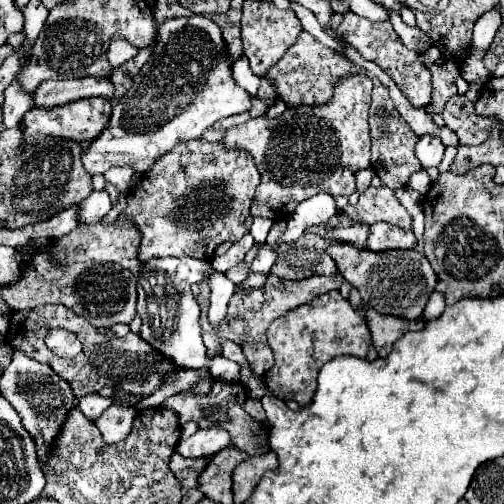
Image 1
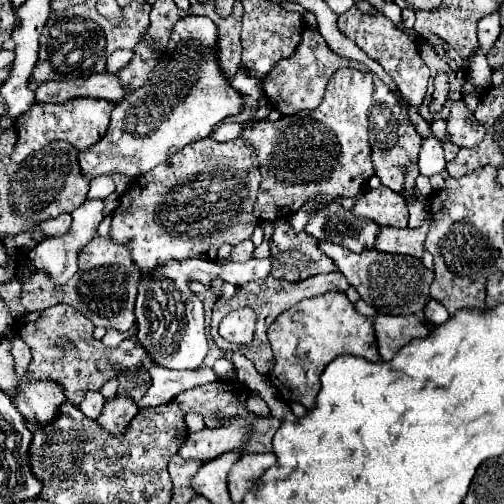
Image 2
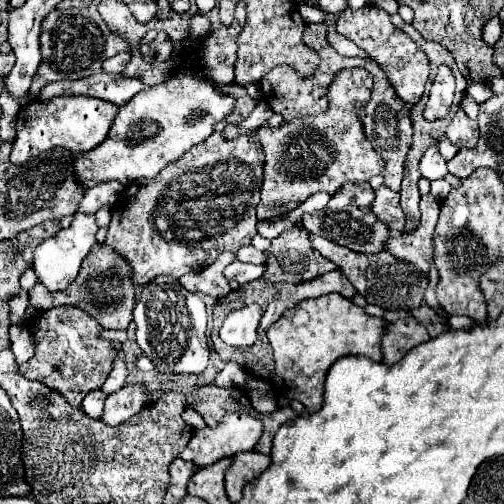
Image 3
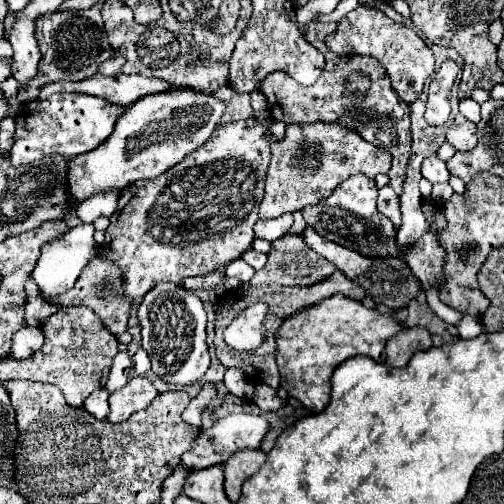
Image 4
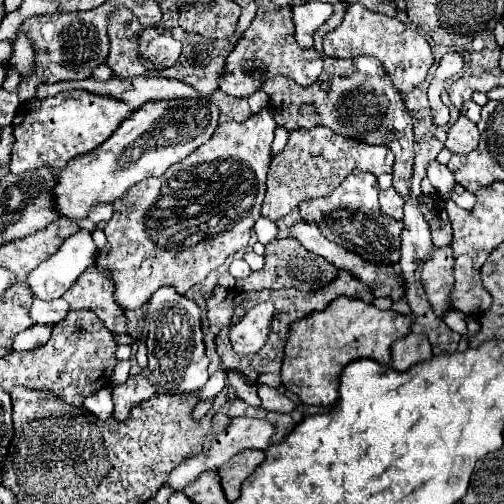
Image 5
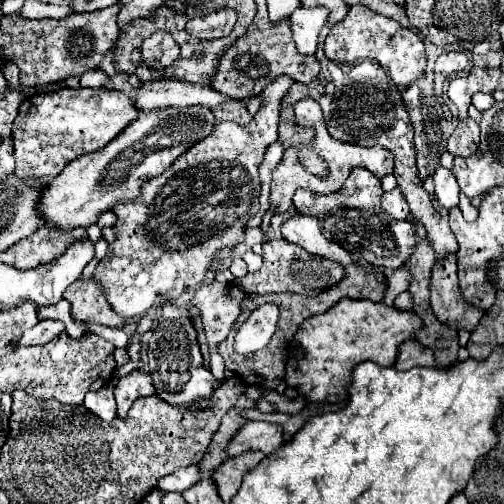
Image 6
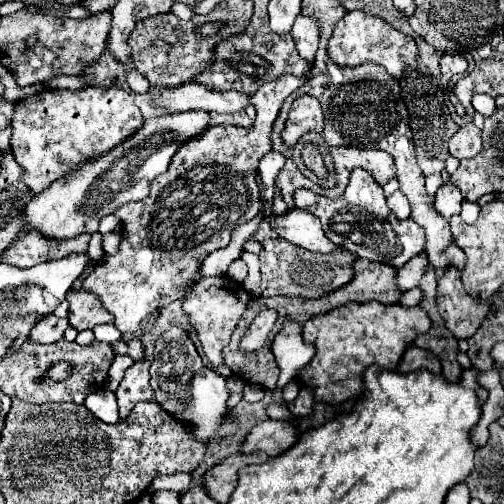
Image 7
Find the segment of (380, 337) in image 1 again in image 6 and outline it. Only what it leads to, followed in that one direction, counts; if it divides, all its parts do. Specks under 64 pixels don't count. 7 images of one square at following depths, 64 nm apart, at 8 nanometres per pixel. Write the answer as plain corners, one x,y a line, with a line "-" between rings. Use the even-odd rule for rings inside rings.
408,340
408,342
404,342
400,346
400,352
398,352
394,368
396,370
410,370
414,366
436,368
436,362
434,362
434,354
432,354
430,348
424,348
416,340

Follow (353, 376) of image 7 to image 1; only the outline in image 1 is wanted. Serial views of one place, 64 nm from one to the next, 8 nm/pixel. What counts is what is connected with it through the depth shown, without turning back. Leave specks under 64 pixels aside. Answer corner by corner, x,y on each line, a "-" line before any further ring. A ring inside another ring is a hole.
338,290
326,292
316,300
298,306
276,318
268,332
268,342
274,352
274,368
264,374
264,382
280,400
296,400
300,406
308,406
316,392
316,378
320,368
340,354
352,354
364,360
376,360
370,330
362,312
354,310

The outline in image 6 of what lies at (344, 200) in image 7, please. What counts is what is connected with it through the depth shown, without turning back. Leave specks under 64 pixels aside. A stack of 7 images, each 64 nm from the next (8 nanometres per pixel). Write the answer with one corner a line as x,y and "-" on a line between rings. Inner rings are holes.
354,168
338,192
322,196
302,188
294,194
294,206
306,216
316,216
320,220
322,234
358,260
364,258
372,266
396,270
408,260
408,256
412,256
412,248
416,248
416,228
410,220
388,218
388,214
380,208
380,196
380,180
366,168

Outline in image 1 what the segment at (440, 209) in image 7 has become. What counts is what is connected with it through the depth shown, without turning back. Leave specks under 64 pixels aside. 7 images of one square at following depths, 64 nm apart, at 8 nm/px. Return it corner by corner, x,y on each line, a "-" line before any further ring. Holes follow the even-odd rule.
422,136
416,144
416,156
422,164
422,170
438,168
442,156
444,156
444,144
436,136

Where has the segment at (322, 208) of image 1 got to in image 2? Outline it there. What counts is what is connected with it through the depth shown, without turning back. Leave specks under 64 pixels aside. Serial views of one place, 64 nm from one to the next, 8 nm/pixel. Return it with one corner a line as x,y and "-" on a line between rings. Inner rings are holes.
318,206
318,208
314,208
314,210
298,210
296,214
293,214
290,223
292,222
292,227
294,230
304,230
304,226
306,226
306,220
308,220
308,216
310,214
314,214
316,210
320,210
322,206

